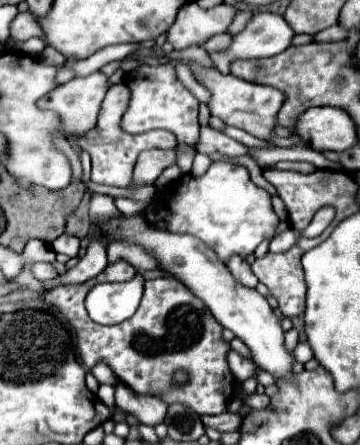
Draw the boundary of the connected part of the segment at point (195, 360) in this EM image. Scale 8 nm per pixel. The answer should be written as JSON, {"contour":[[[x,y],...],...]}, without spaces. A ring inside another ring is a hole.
{"contour":[[[117,260],[113,264],[107,264],[107,268],[83,282],[83,284],[65,284],[65,286],[57,286],[53,290],[49,290],[45,294],[45,304],[47,310],[51,314],[60,314],[67,321],[76,336],[76,346],[79,358],[87,370],[99,362],[105,360],[109,364],[109,368],[115,372],[115,376],[129,386],[133,392],[137,390],[139,394],[153,394],[157,398],[161,398],[167,406],[171,404],[183,404],[191,410],[195,410],[197,414],[223,414],[227,412],[227,402],[233,398],[235,392],[235,378],[229,370],[227,364],[227,354],[231,350],[229,342],[223,340],[221,330],[223,326],[213,318],[213,314],[209,312],[209,308],[191,294],[189,288],[185,288],[181,282],[177,282],[175,278],[153,278],[153,280],[145,280],[143,286],[143,298],[141,298],[141,306],[137,308],[137,314],[133,314],[129,320],[115,324],[115,326],[101,326],[97,322],[93,322],[83,306],[85,294],[91,286],[99,284],[99,282],[125,282],[131,280],[135,276],[135,270],[129,262],[125,260]],[[175,372],[185,372],[187,380],[179,386],[175,384]]]}

